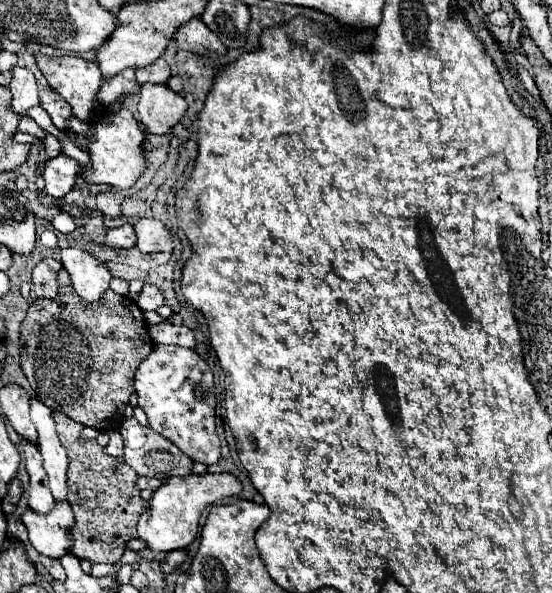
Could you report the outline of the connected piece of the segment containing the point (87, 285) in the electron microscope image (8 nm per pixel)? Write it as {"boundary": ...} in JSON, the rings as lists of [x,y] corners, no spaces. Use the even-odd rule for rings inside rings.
{"boundary":[[[70,246],[70,248],[62,250],[62,264],[72,278],[72,286],[76,290],[76,294],[82,300],[96,302],[108,290],[112,274],[104,266],[104,262],[100,262],[92,254],[88,254],[76,246]]]}

